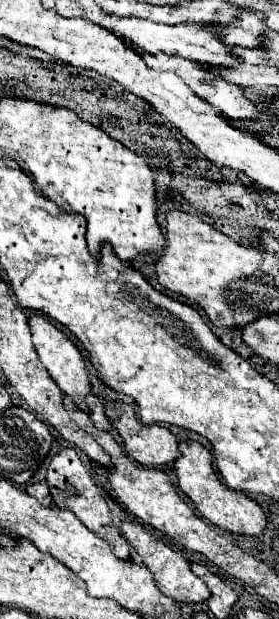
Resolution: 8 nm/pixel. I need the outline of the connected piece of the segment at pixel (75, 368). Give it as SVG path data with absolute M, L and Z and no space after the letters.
M32 316L30 318L30 330L32 330L32 342L36 346L36 352L42 360L42 364L46 366L46 370L50 372L52 380L58 384L58 388L72 398L72 402L80 408L80 410L88 410L84 398L90 392L90 372L86 368L86 360L80 352L80 348L62 332L58 330L54 324L50 324L46 318L42 316Z

